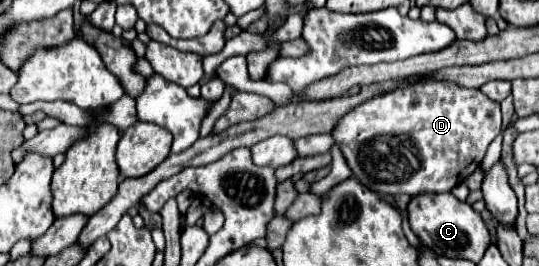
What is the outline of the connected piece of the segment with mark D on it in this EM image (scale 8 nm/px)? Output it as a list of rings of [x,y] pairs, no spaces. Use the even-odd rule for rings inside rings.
[[[427,81],[415,87],[403,87],[387,95],[369,99],[349,111],[331,131],[333,139],[341,145],[341,151],[357,181],[379,195],[419,195],[451,191],[481,165],[487,147],[499,133],[499,103],[487,99],[487,95],[483,95],[479,89],[467,89],[455,83],[441,81]]]

